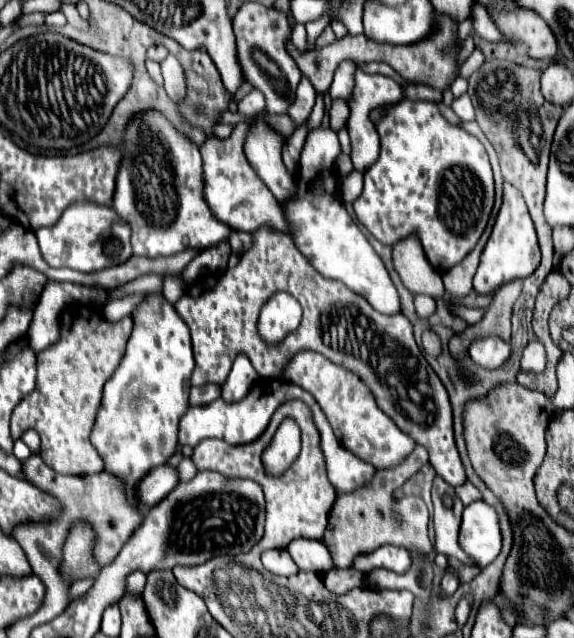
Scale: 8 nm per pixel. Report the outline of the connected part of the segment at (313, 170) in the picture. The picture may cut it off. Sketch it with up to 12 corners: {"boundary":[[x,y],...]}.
{"boundary":[[337,134],[301,152],[285,216],[311,266],[385,316],[399,294],[337,194]]}

